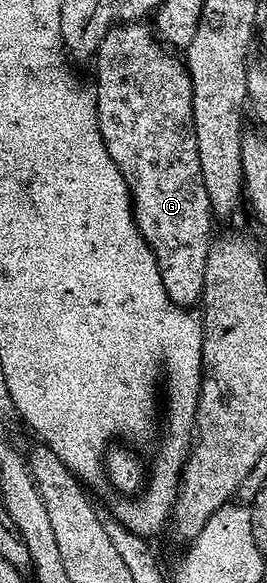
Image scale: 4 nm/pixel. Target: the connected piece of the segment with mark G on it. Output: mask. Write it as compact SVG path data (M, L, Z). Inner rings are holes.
M143 21L117 24L113 26L110 32L106 32L102 44L97 48L94 59L94 65L96 65L96 86L94 85L96 119L98 120L98 128L102 132L102 140L106 144L106 152L110 152L110 160L114 160L114 164L118 164L118 168L124 173L128 191L132 194L132 214L136 218L136 226L140 229L140 234L144 237L146 244L152 250L152 255L156 258L158 272L162 276L162 284L166 288L170 300L178 306L192 308L201 301L204 292L206 256L214 237L214 229L212 230L214 215L212 205L210 204L210 196L206 196L206 180L202 180L202 164L198 160L198 144L196 143L196 133L194 132L192 81L188 75L187 65L181 59L179 62L176 59L179 57L157 39L151 25L144 25L148 24L145 24Z

